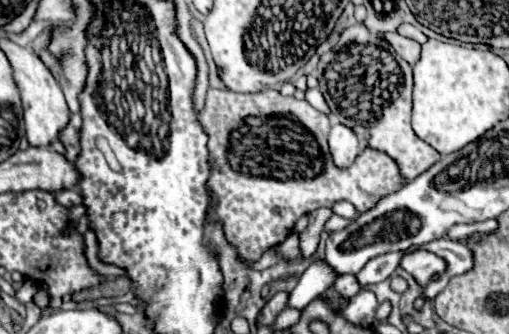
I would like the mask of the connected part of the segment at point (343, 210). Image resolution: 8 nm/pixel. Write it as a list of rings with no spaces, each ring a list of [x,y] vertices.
[[[336,202],[332,206],[332,212],[338,214],[338,216],[342,216],[342,218],[350,218],[350,220],[356,218],[356,208],[350,202]]]

